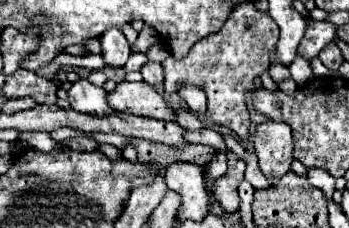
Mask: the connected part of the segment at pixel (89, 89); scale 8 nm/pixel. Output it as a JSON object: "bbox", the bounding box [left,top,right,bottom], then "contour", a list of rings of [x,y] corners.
{"bbox":[67,77,115,115],"contour":[[[85,77],[75,81],[67,91],[67,101],[71,109],[79,113],[91,113],[91,115],[109,115],[115,113],[107,105],[107,91],[103,87],[95,87]]]}

